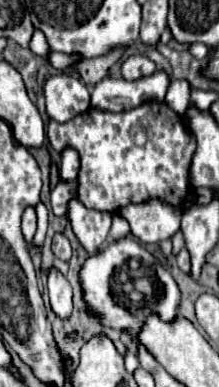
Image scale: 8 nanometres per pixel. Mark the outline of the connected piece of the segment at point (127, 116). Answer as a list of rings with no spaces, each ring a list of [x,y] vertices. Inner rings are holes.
[[[148,102],[126,112],[104,112],[90,108],[84,114],[60,124],[50,120],[48,140],[56,152],[62,152],[66,146],[78,150],[80,154],[80,172],[78,172],[78,198],[86,208],[100,212],[116,212],[128,204],[142,204],[148,200],[162,200],[178,210],[184,210],[188,202],[196,200],[194,188],[190,184],[190,160],[196,150],[194,136],[184,128],[182,118],[164,102]],[[136,134],[144,134],[144,144],[136,142]]]

